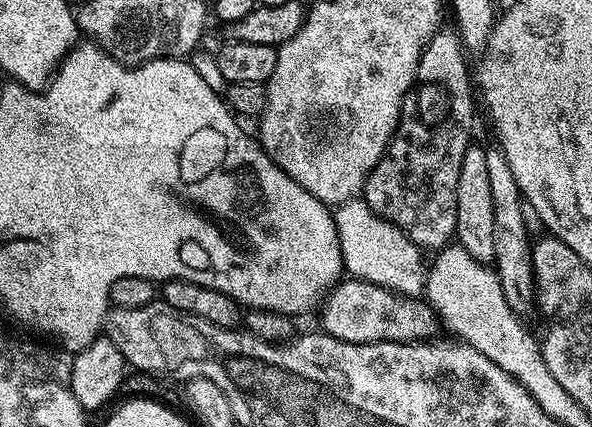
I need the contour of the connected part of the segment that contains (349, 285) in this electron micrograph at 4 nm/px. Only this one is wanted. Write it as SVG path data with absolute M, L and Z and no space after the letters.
M351 276L343 277L338 285L332 287L321 303L321 310L321 329L336 340L352 344L430 340L440 329L438 315L429 302L421 297L399 294L380 284Z

